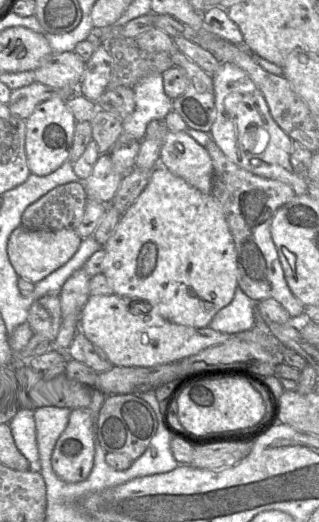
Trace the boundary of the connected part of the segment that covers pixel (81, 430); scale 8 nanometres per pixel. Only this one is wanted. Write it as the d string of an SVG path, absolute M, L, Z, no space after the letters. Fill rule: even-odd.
M68 406L66 427L51 454L53 471L66 483L78 483L90 475L93 460L92 415L84 406Z

